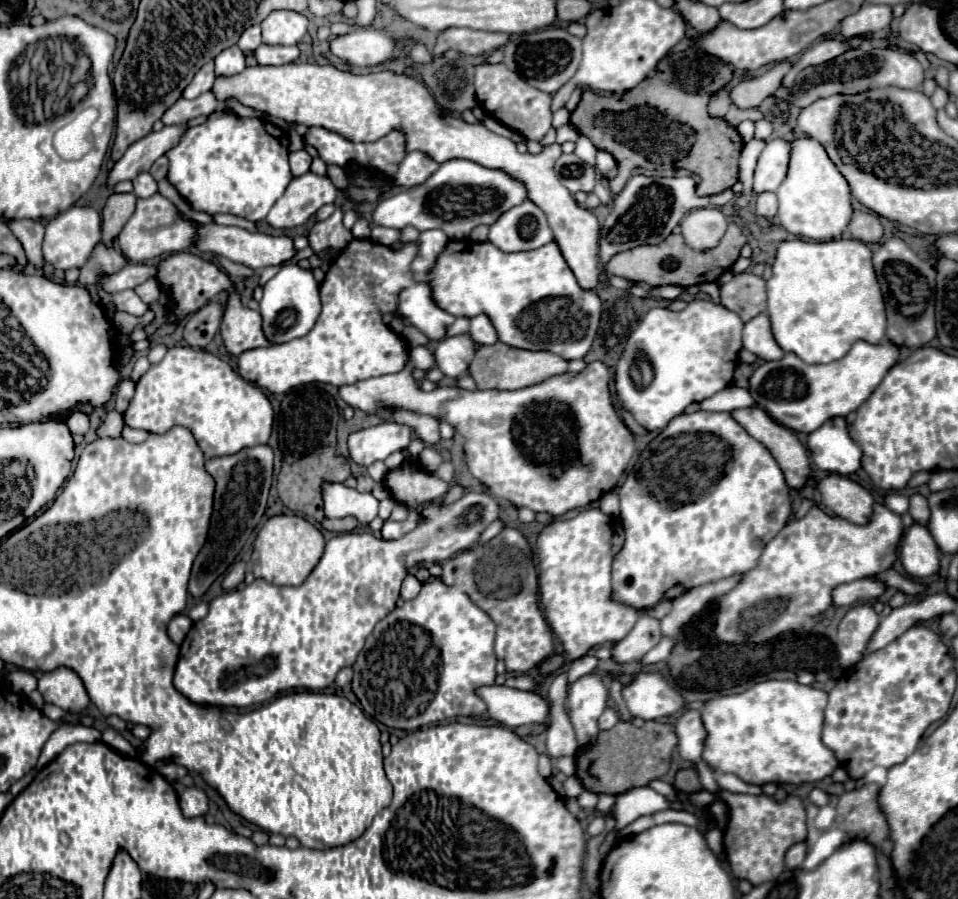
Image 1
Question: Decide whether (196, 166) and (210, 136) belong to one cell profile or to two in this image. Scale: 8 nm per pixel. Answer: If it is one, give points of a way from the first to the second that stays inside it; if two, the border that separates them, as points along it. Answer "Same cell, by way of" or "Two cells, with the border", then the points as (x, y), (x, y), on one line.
Same cell, by way of (203, 151)

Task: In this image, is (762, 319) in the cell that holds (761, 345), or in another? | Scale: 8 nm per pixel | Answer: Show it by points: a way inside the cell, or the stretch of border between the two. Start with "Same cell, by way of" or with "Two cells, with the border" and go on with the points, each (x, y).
Same cell, by way of (762, 332)

